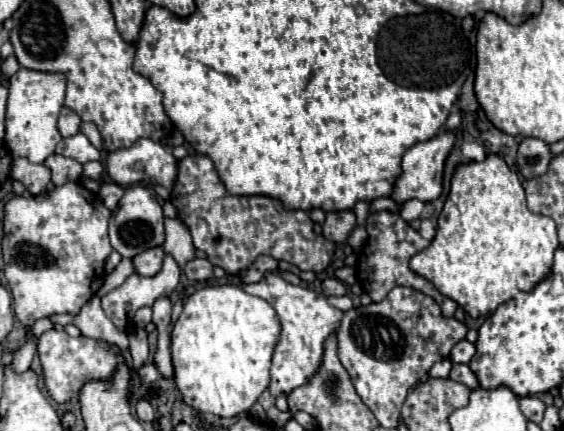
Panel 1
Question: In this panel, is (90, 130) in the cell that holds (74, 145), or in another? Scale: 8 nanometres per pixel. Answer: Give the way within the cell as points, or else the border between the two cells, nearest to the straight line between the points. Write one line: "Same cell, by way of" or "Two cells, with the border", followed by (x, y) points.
Two cells, with the border (80, 131), (91, 141), (91, 144), (95, 146), (95, 148), (101, 150)

